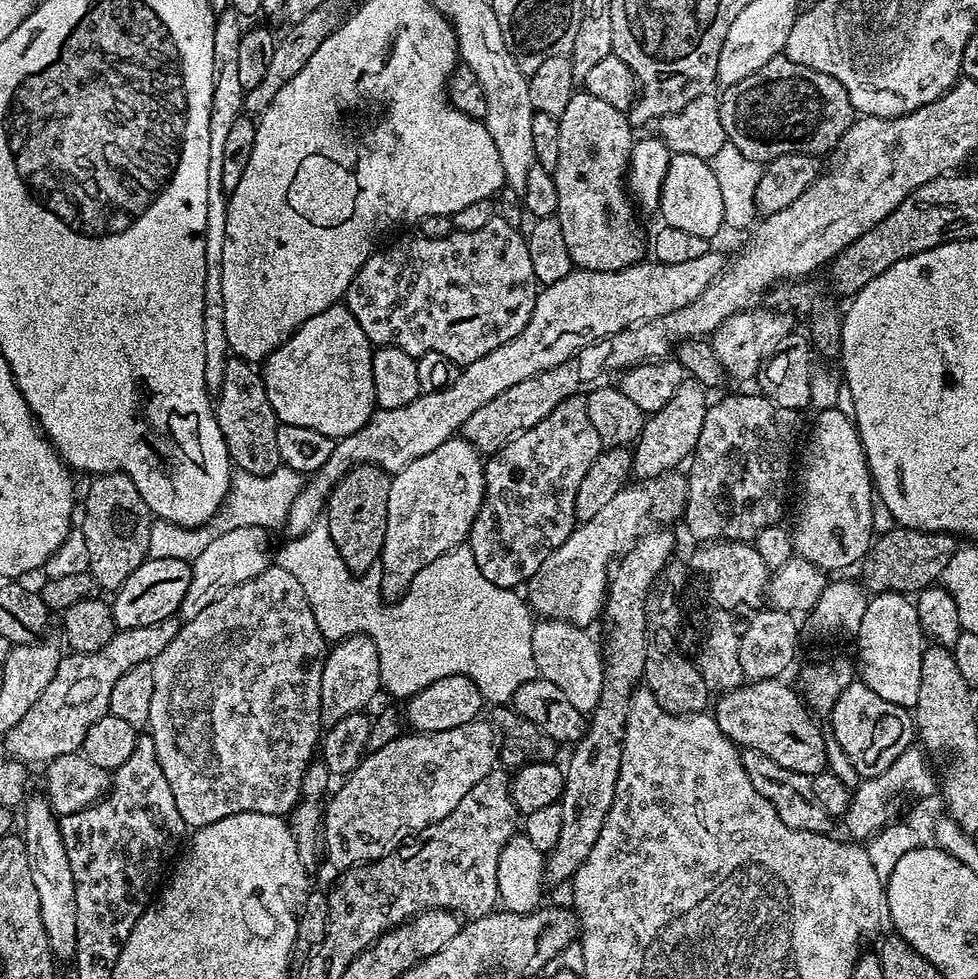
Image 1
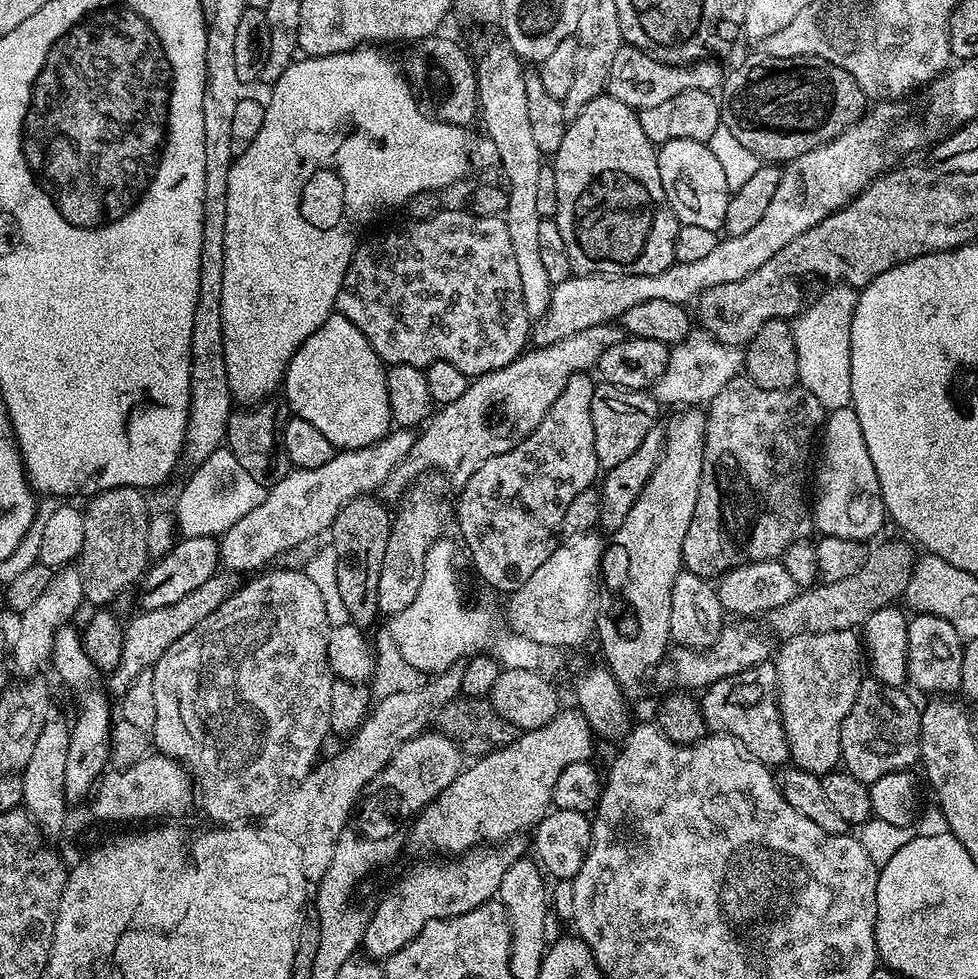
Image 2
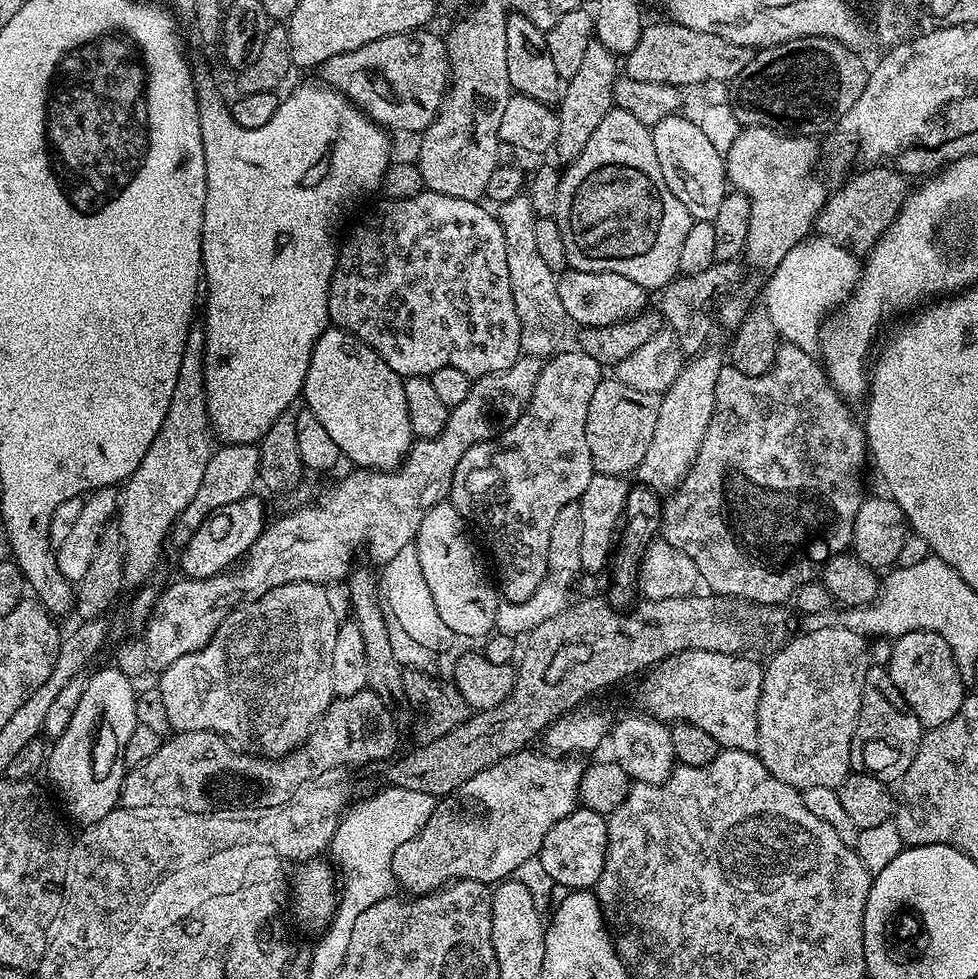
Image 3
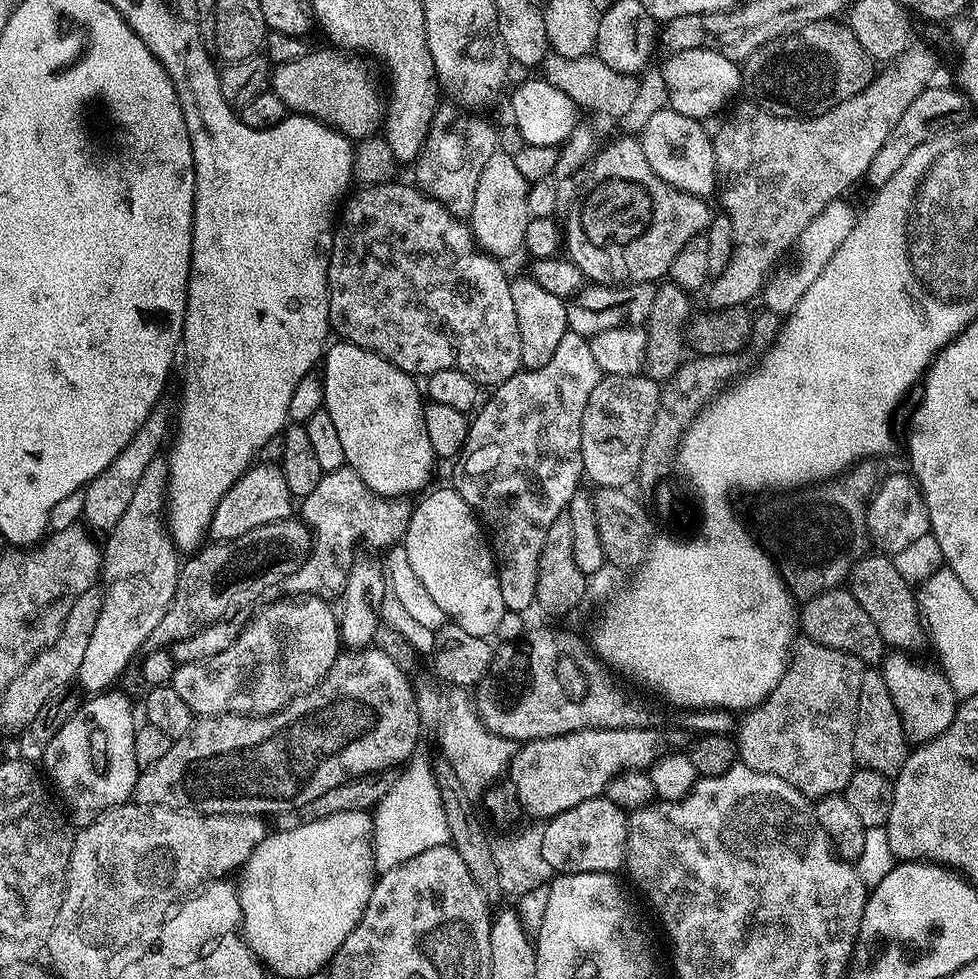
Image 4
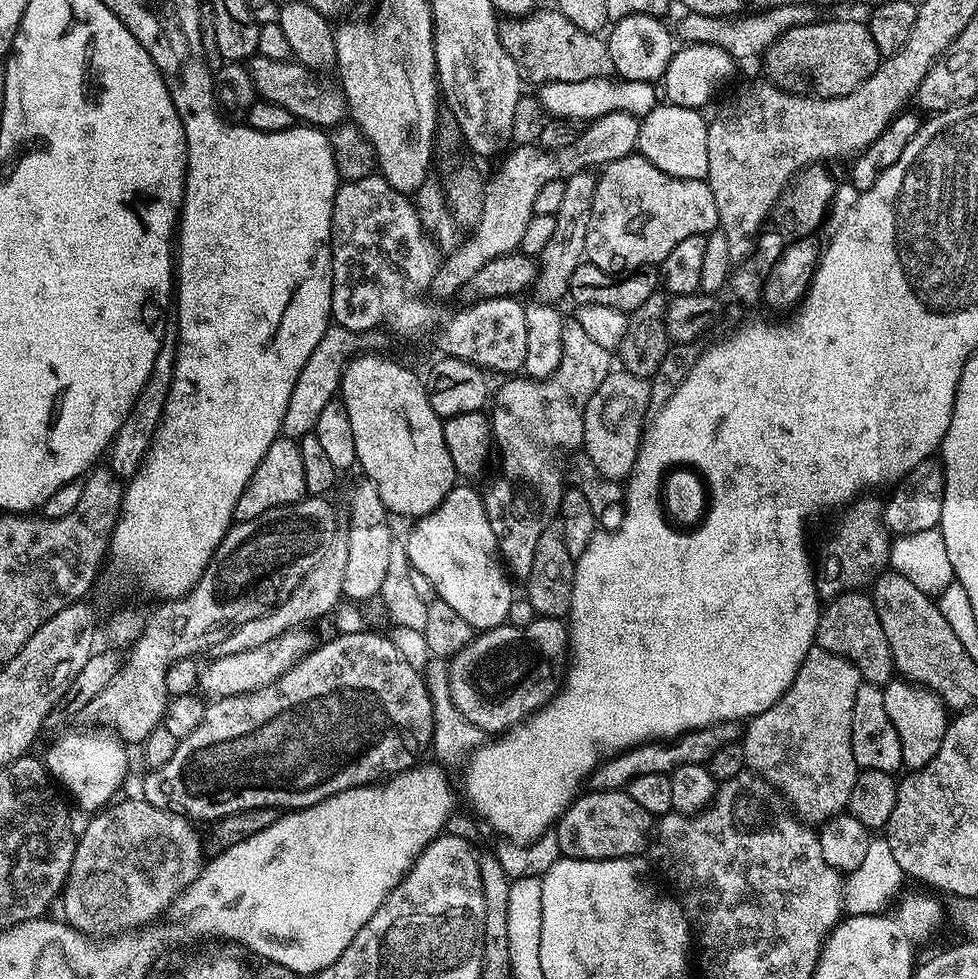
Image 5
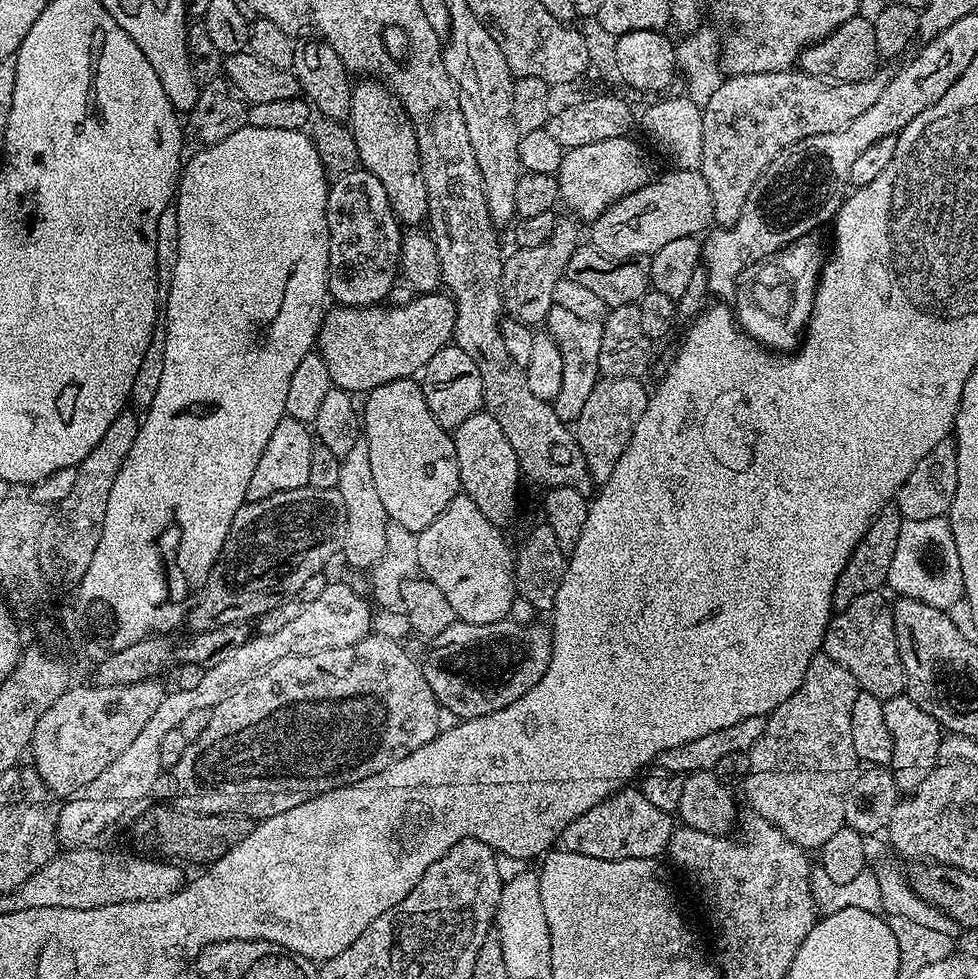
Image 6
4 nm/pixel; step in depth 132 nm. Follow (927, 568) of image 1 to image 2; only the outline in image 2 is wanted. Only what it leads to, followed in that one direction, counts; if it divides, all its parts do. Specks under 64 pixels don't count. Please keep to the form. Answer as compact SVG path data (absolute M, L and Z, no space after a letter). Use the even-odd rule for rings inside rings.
M888 540L885 544L878 545L869 556L867 553L861 559L858 570L850 574L850 578L817 583L801 590L794 599L786 602L786 606L770 610L766 614L769 628L767 631L773 637L780 636L779 639L785 641L806 634L856 630L875 611L895 605L903 597L918 559L917 553L912 553L913 545L900 540Z

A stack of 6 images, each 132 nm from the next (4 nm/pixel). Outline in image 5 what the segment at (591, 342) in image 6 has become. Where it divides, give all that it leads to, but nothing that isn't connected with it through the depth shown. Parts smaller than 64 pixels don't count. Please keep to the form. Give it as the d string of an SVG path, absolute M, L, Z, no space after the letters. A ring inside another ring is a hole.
M568 318L562 326L562 362L558 362L558 370L554 370L554 374L544 380L508 378L497 392L495 389L494 404L496 400L497 406L504 412L491 413L492 444L495 455L496 452L500 455L500 472L504 475L508 488L494 489L492 500L491 496L485 499L484 509L494 530L496 550L501 561L517 581L527 581L530 568L534 566L534 546L538 546L538 537L542 535L542 530L546 530L546 526L550 526L552 520L557 519L566 487L564 467L568 464L568 455L576 451L579 453L584 446L586 402L590 402L594 390L602 386L602 382L613 368L613 353L591 341L579 322Z

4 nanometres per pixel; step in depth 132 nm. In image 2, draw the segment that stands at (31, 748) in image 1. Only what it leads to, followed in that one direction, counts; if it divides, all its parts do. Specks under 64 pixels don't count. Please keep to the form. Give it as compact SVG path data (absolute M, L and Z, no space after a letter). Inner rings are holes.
M187 596L181 598L179 602L174 602L174 606L166 606L150 612L141 611L140 616L134 617L130 622L127 621L124 629L122 658L118 666L110 672L113 693L114 691L116 694L123 693L136 676L151 669L152 665L158 662L158 658L167 650L171 641L186 634L198 621L208 616L209 605L199 604L198 601L196 596Z

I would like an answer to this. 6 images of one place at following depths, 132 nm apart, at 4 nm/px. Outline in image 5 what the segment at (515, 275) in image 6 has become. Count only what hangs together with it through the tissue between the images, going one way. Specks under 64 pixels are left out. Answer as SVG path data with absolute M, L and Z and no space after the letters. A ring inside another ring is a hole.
M588 170L576 173L573 177L564 180L564 185L566 191L556 211L554 235L550 238L550 243L546 245L546 250L542 250L542 254L538 257L534 292L537 292L540 295L537 297L544 302L560 302L560 299L568 296L570 274L574 274L576 267L585 259L586 226L590 220L590 206L596 189L596 176Z

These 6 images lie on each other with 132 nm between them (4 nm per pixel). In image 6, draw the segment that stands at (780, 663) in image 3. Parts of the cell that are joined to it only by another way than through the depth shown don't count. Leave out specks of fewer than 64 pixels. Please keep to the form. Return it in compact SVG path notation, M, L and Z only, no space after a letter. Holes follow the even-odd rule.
M817 654L806 670L806 678L802 678L802 686L798 686L798 690L794 690L794 694L790 698L786 698L786 702L782 702L782 706L778 706L771 712L762 738L758 738L758 742L754 742L752 749L747 752L750 758L750 770L748 771L748 777L744 779L742 791L748 795L749 802L756 810L755 815L761 819L769 820L774 826L778 826L799 848L819 850L823 848L826 842L830 842L833 834L838 834L838 830L845 827L844 799L846 798L846 790L852 781L852 773L858 767L858 761L854 754L854 741L850 735L850 709L853 708L854 698L858 698L860 691L860 687L856 685L854 674L850 674L850 670L846 670L846 666L838 666L838 662L834 662L834 658Z

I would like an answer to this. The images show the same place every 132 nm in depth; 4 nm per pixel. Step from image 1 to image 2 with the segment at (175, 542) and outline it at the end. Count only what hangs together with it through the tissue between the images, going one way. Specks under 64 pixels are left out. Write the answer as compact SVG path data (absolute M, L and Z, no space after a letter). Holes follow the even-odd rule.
M221 446L210 454L210 458L200 461L192 470L192 477L185 484L176 500L174 509L175 523L181 537L219 538L224 535L242 514L246 514L254 506L262 506L268 488L254 482L242 466L238 466L238 458L227 446Z

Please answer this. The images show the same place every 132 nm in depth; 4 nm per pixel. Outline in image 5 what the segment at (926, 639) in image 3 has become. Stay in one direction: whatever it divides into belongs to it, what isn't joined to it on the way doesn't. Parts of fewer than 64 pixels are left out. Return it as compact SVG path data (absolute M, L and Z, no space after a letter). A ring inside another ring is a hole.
M893 678L889 684L883 685L883 690L886 714L890 714L890 722L894 722L894 730L898 730L898 742L902 742L904 768L915 770L926 766L926 762L938 754L938 746L942 746L942 738L950 723L949 709L938 694L903 678Z

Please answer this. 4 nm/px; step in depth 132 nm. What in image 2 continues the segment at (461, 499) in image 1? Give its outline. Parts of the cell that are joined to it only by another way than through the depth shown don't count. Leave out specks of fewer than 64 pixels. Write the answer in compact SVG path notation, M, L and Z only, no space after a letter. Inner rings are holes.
M430 474L413 483L403 493L404 501L391 521L389 541L378 579L378 606L385 617L398 615L402 610L406 610L406 606L410 606L410 602L414 602L414 598L418 598L426 554L435 540L441 539L443 532L440 531L443 530L444 523L450 520L450 500L448 504L444 497L444 484L446 485L446 480L443 475Z

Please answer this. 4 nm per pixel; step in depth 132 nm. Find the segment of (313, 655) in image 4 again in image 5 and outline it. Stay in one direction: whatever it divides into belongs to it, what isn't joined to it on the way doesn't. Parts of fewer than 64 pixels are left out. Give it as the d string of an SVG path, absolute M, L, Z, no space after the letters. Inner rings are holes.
M308 626L292 628L278 638L270 638L270 642L265 642L262 646L254 646L254 650L242 650L242 654L217 655L217 660L212 660L199 669L199 691L212 700L221 700L270 686L317 647L318 640L312 637L311 630Z

